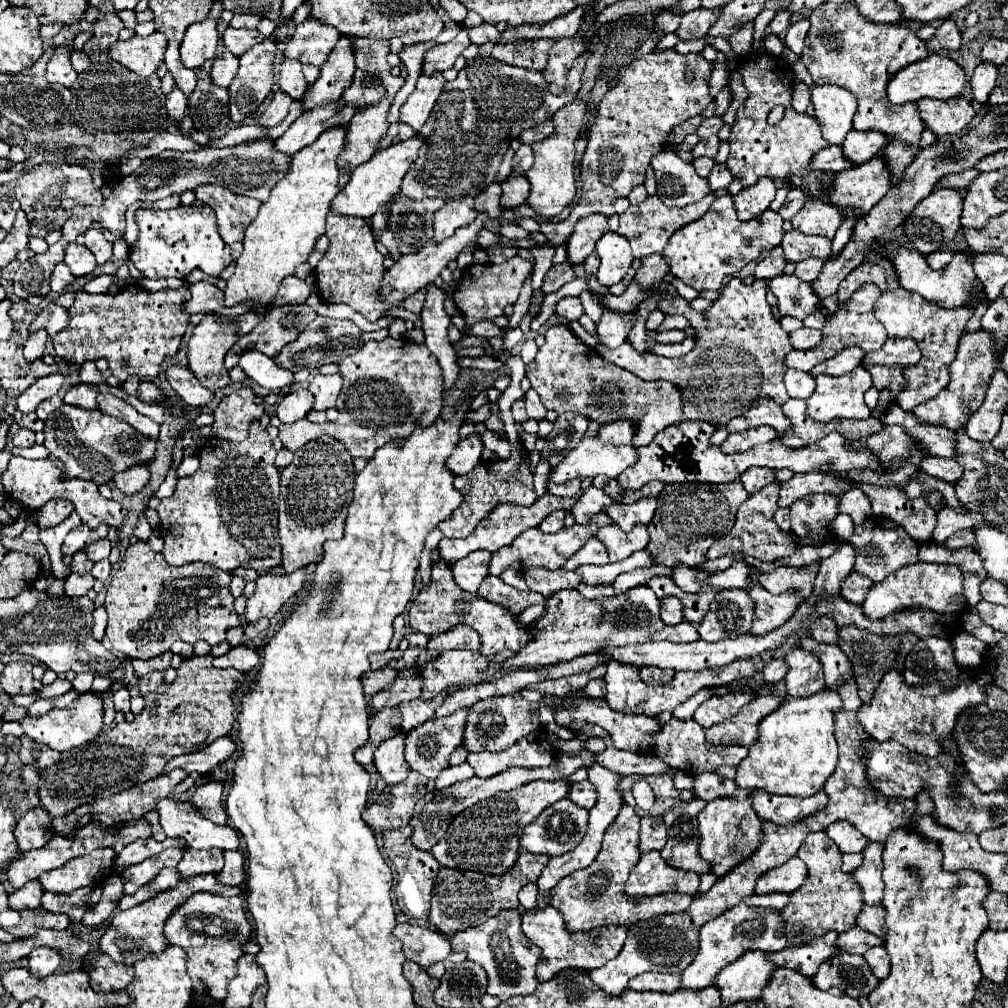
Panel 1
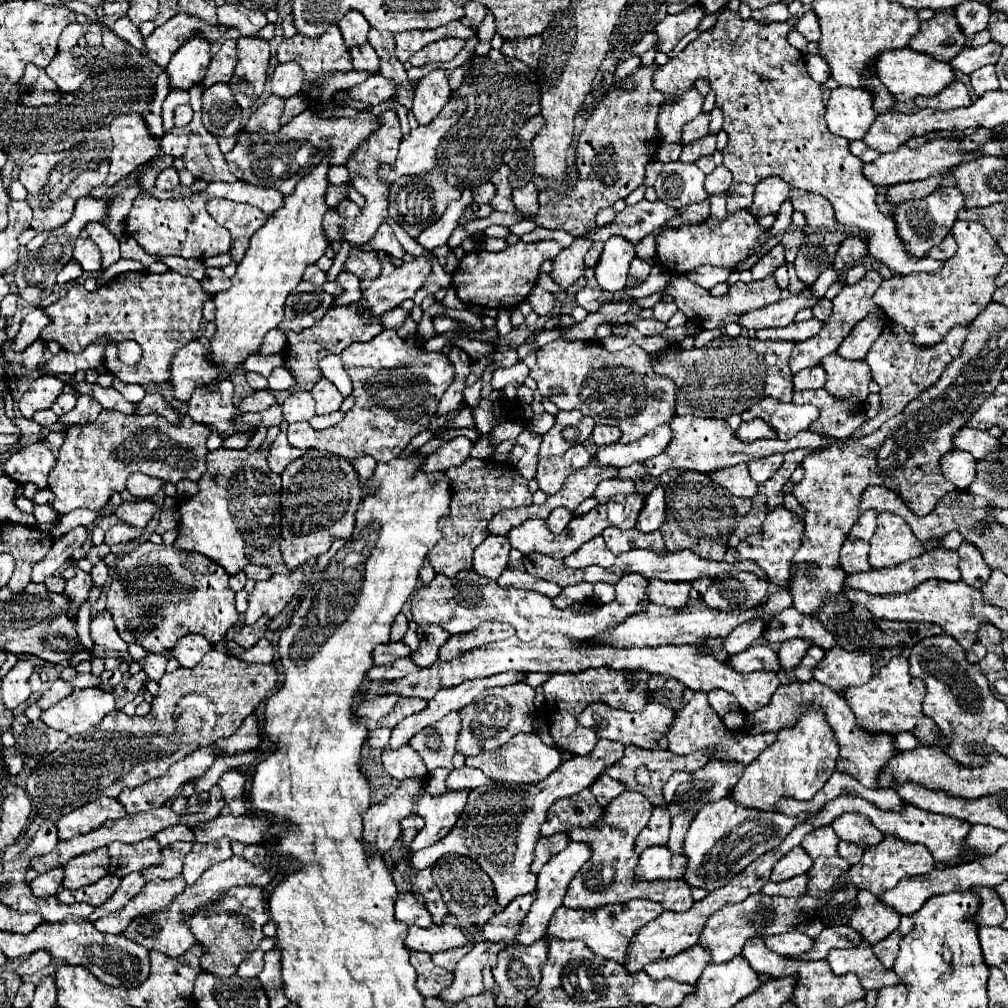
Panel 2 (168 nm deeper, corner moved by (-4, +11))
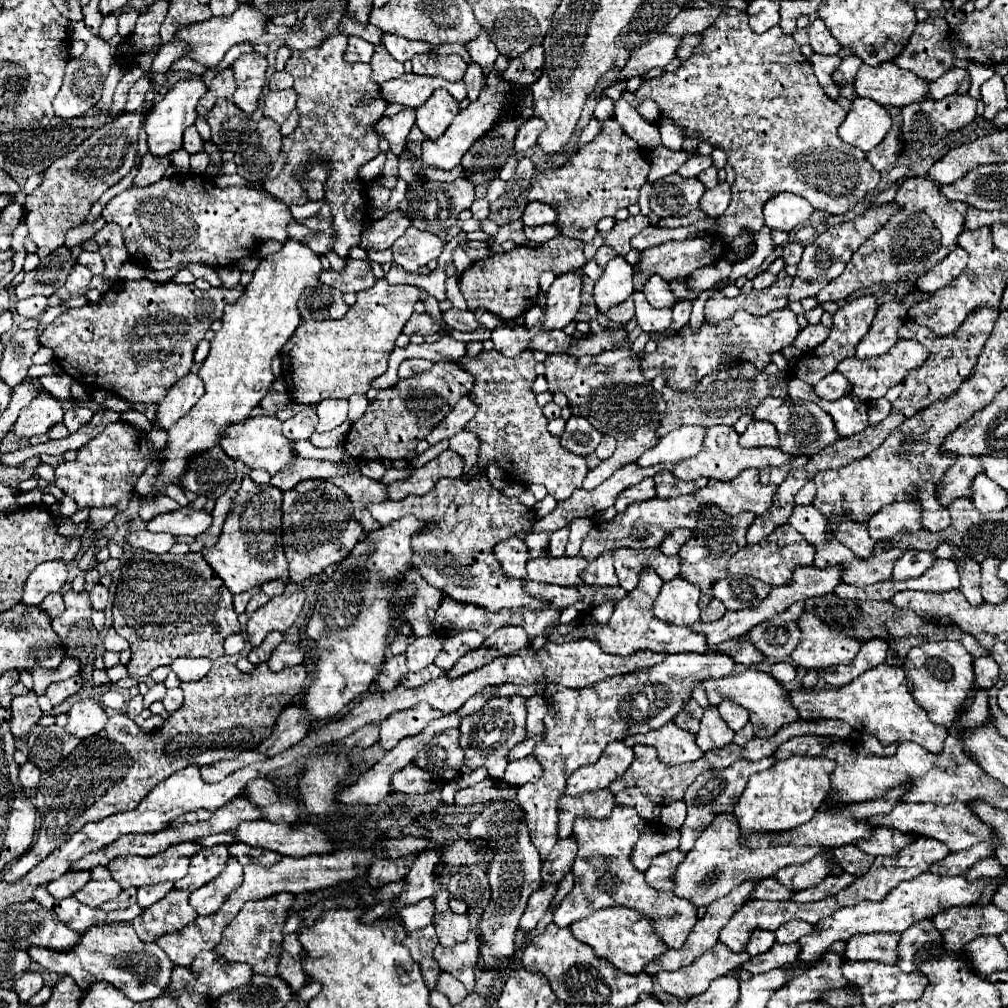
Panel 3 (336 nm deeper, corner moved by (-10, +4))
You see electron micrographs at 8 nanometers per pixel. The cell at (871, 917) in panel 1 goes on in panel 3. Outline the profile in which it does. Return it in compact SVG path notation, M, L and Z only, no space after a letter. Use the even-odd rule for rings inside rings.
M873 932L873 934L857 934L847 940L845 958L853 962L873 960L883 964L897 962L897 944L901 934L899 932Z

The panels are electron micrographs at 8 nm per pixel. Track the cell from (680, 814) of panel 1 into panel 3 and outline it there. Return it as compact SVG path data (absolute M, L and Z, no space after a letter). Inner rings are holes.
M769 756L769 758L763 758L763 760L757 760L757 762L751 762L751 760L739 760L735 762L733 766L727 766L723 770L709 770L705 774L701 774L685 792L685 804L687 804L687 818L685 818L685 824L679 828L681 832L681 844L679 844L679 850L681 852L689 852L695 844L695 840L701 836L701 832L705 830L705 826L711 824L711 820L719 814L731 814L735 804L739 802L749 778L755 774L755 772L761 772L761 770L769 770L771 766L777 764L777 758Z

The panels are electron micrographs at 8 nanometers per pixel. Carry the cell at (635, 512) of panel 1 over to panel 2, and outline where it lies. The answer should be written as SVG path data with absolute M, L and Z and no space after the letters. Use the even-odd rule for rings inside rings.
M659 485L649 495L645 495L643 509L639 511L639 519L637 519L637 529L649 533L659 529L663 521L665 521L665 493L663 487Z

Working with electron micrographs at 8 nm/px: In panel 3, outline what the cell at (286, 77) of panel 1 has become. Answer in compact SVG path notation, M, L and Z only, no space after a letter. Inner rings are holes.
M277 90L277 92L267 92L263 98L263 114L277 124L283 124L291 110L295 108L297 94L295 90Z

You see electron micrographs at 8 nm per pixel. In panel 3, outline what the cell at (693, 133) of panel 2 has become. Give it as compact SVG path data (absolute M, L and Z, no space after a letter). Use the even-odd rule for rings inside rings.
M657 146L653 150L653 160L651 160L651 170L647 176L647 182L657 182L669 174L675 174L679 170L679 166L689 158L691 154L679 150L679 152L671 152L665 146Z

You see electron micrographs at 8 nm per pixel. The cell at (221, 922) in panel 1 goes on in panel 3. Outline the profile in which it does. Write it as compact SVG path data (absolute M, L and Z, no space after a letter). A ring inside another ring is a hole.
M275 894L265 898L263 902L247 902L237 918L225 928L221 944L215 948L227 962L245 962L253 968L255 974L277 976L277 964L281 956L281 942L283 942L283 926L289 916L289 908L293 906L293 894Z

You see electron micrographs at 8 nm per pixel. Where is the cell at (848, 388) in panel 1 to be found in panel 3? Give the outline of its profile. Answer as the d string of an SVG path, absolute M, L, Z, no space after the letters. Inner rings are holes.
M897 340L897 344L883 356L875 356L875 358L847 358L843 362L839 362L837 370L841 374L845 374L845 378L853 384L853 394L857 394L863 402L873 402L877 398L883 398L887 394L889 388L901 384L907 376L909 370L915 370L919 366L923 366L929 358L929 350L915 342L915 340Z

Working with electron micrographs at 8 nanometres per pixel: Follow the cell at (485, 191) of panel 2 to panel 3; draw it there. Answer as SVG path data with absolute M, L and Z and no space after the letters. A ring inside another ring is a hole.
M485 198L475 200L473 206L471 206L471 214L473 214L473 218L477 218L477 220L485 220L485 218L489 216L489 202L487 202Z

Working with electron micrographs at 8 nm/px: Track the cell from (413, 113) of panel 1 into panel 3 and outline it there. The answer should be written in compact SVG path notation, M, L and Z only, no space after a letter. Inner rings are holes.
M437 90L429 102L417 108L417 128L427 140L437 140L451 126L453 118L459 114L459 102L453 102L445 90Z

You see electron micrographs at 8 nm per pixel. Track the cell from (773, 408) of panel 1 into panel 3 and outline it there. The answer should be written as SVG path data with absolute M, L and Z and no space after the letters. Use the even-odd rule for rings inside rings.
M765 398L753 412L755 420L771 422L781 438L781 450L791 456L813 456L819 450L835 444L839 440L839 434L833 426L833 420L827 412L823 412L815 402L793 402L791 398Z

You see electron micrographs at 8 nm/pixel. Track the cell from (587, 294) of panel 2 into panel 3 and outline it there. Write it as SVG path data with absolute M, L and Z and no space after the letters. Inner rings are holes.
M629 298L629 300L625 300L621 306L615 306L613 310L609 310L609 314L607 314L605 318L611 320L611 322L615 322L615 324L619 324L619 326L623 326L623 324L627 324L633 316L635 316L633 298Z

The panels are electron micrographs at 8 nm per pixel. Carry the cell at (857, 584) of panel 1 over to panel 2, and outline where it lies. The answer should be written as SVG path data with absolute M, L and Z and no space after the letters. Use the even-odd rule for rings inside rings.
M859 541L843 543L841 569L847 575L861 573L861 571L871 571L871 565L867 561L867 547L869 547L869 543L859 543Z

